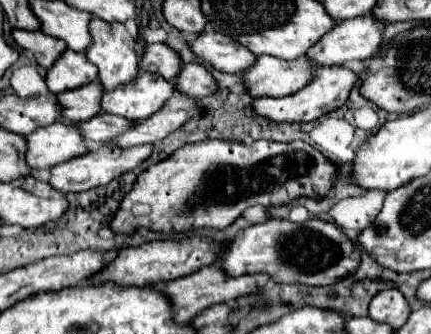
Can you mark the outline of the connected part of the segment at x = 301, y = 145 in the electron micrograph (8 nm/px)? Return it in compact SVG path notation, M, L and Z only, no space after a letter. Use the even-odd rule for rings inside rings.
M205 139L193 145L181 147L169 159L159 161L149 169L145 169L133 183L133 189L121 201L121 207L117 209L109 227L117 235L119 233L133 235L141 227L157 233L167 233L167 235L183 235L199 227L225 229L251 205L263 205L263 207L287 205L301 195L325 197L331 189L333 179L335 179L333 163L321 151L317 151L305 141L275 143L275 141L261 139L257 143L245 145L239 141Z

